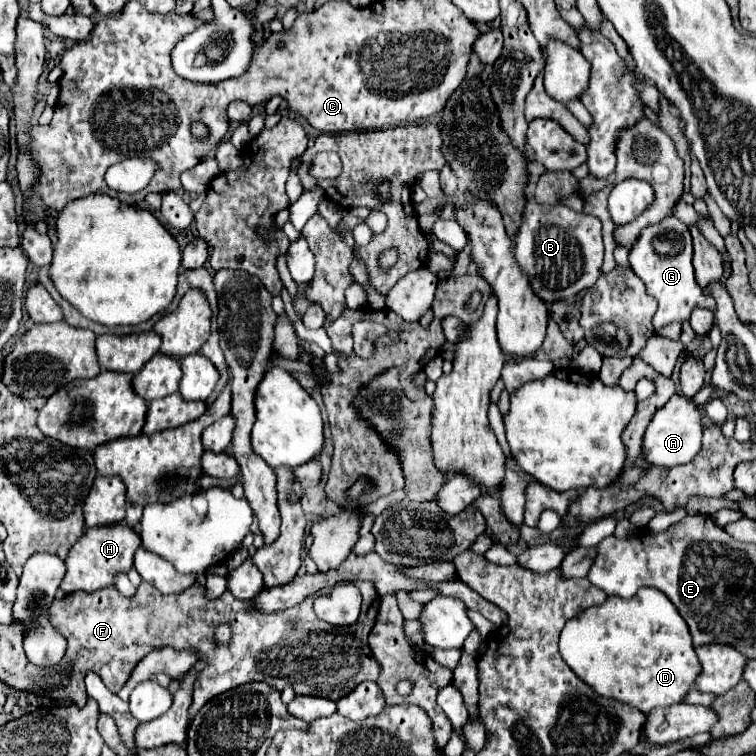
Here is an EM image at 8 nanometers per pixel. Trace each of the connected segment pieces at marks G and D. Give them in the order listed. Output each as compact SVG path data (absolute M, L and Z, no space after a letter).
M666 217L658 225L646 227L634 247L628 255L632 271L642 279L646 285L646 291L650 297L658 299L658 309L654 313L652 325L654 329L662 329L668 323L684 321L692 315L694 308L708 308L715 312L716 302L702 293L694 279L694 267L692 267L692 239L688 225L684 225L680 219Z
M644 587L634 599L608 597L606 603L582 611L576 619L570 619L560 635L560 655L566 665L598 695L614 697L620 703L636 707L642 713L650 713L654 707L670 707L682 703L686 693L692 689L702 667L694 653L692 637L686 621L678 615L676 607L662 595L662 591Z

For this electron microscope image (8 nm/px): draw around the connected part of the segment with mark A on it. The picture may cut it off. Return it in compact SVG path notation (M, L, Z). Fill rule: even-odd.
M672 395L668 403L656 411L644 435L644 459L658 467L684 465L702 449L702 411L700 405L686 395Z

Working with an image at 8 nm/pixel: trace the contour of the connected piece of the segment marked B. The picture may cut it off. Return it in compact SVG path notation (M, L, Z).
M528 203L522 219L522 227L514 241L514 257L518 259L518 265L526 275L530 275L530 285L534 287L534 293L546 303L554 301L570 301L578 291L592 287L596 279L602 275L602 257L604 257L604 245L602 245L602 223L600 219L594 219L594 215L576 213L564 205L538 205Z

